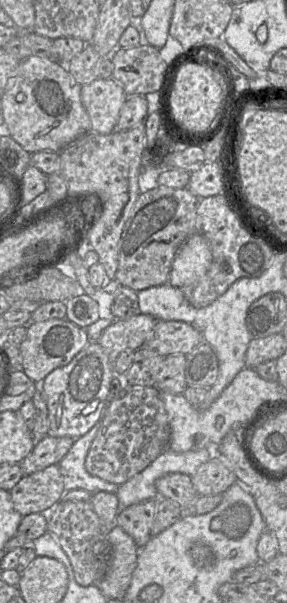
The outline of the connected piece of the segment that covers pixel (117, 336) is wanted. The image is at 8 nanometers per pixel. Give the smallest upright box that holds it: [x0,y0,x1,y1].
[97,312,158,365]

